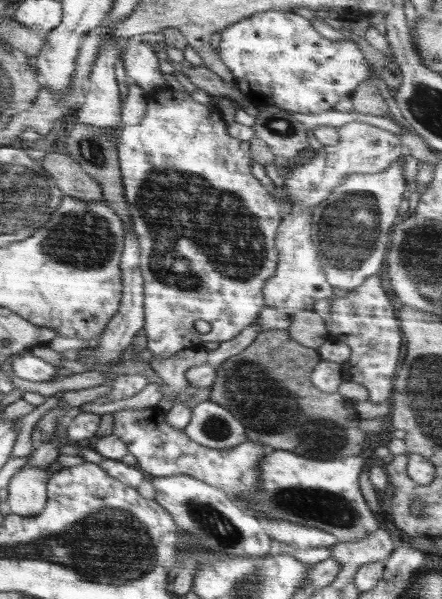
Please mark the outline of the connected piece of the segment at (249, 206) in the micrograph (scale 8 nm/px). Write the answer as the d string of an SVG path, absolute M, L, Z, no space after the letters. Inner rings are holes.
M165 88L163 90L160 90L160 92L155 94L150 94L146 97L146 113L144 113L144 117L142 118L142 121L139 122L139 124L136 124L135 126L128 126L124 129L121 129L121 132L119 134L119 137L117 139L117 147L118 147L118 159L119 159L119 168L122 175L122 183L124 188L124 197L126 200L126 203L128 204L128 212L130 212L130 218L133 222L133 228L136 232L136 235L138 236L138 244L140 246L140 257L139 257L139 268L143 276L144 284L143 284L143 308L145 312L145 325L144 325L144 332L146 332L146 338L147 338L147 348L152 352L152 359L154 358L168 358L169 356L174 356L176 352L180 352L180 350L184 350L186 348L192 348L192 350L200 350L200 348L204 348L202 344L204 342L226 342L226 340L232 340L236 335L240 334L240 331L244 330L246 326L251 325L256 317L258 312L265 308L264 304L264 295L262 295L262 286L264 286L266 280L270 278L270 276L274 276L274 273L276 271L278 262L279 262L279 255L277 252L276 245L274 245L274 240L276 238L276 232L278 230L278 226L281 221L280 216L280 208L281 208L281 200L279 198L275 198L275 196L272 196L269 194L265 188L262 186L262 184L256 180L256 178L252 175L252 156L250 153L250 144L248 141L240 141L236 140L236 138L232 138L230 134L228 133L228 124L223 120L223 116L221 113L221 110L217 107L216 104L211 104L209 107L202 103L198 103L190 93L184 89L184 90L174 90L171 88ZM196 320L204 320L204 322L208 322L210 324L211 328L209 332L206 332L204 334L201 334L200 332L196 331L194 329L194 322Z

